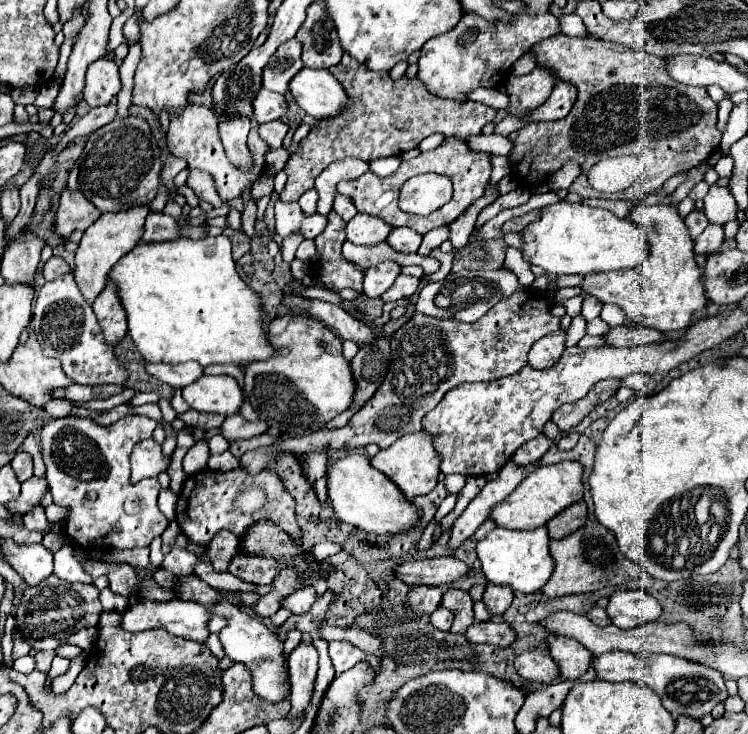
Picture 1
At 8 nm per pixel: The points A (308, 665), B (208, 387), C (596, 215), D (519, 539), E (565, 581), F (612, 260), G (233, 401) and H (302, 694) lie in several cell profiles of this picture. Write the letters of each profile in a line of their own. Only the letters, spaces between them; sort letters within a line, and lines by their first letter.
A H
B G
C F
D
E

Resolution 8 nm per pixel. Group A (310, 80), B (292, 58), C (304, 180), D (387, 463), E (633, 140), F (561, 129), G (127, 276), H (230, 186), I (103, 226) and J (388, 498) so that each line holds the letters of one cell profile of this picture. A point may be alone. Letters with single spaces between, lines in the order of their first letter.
A
B
C
D
E F
G
H
I
J

